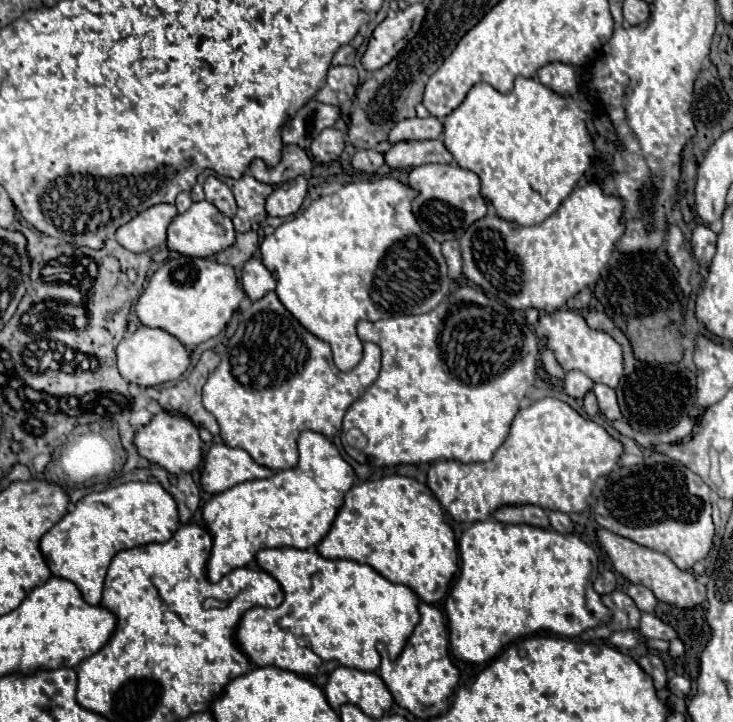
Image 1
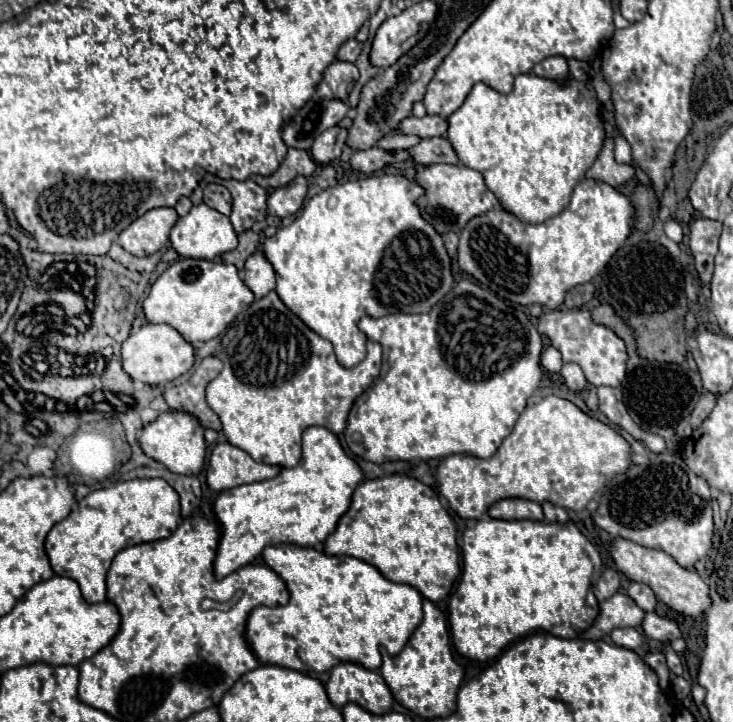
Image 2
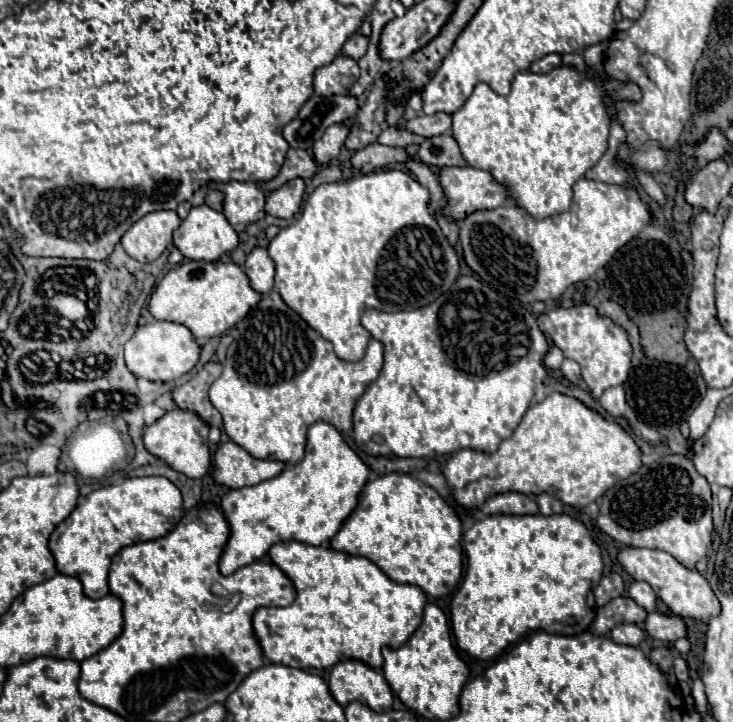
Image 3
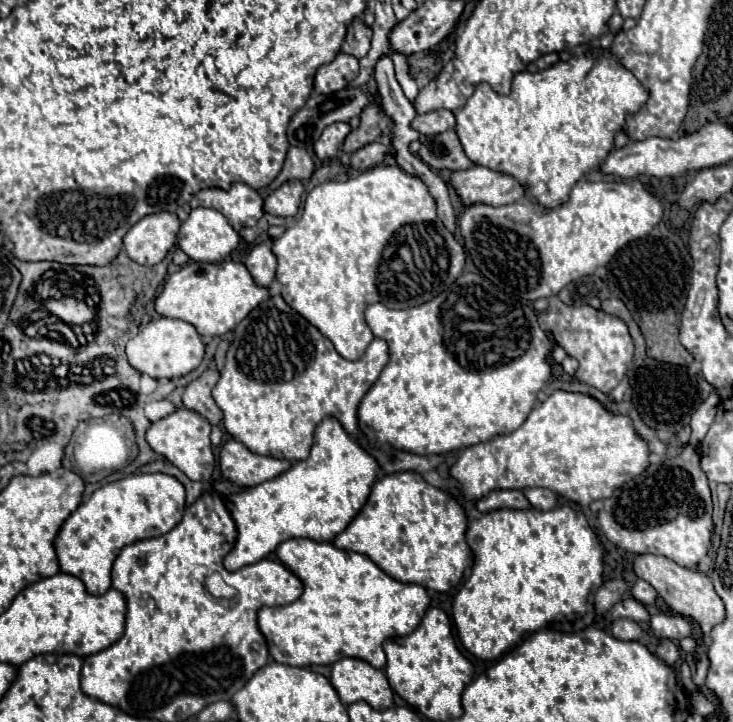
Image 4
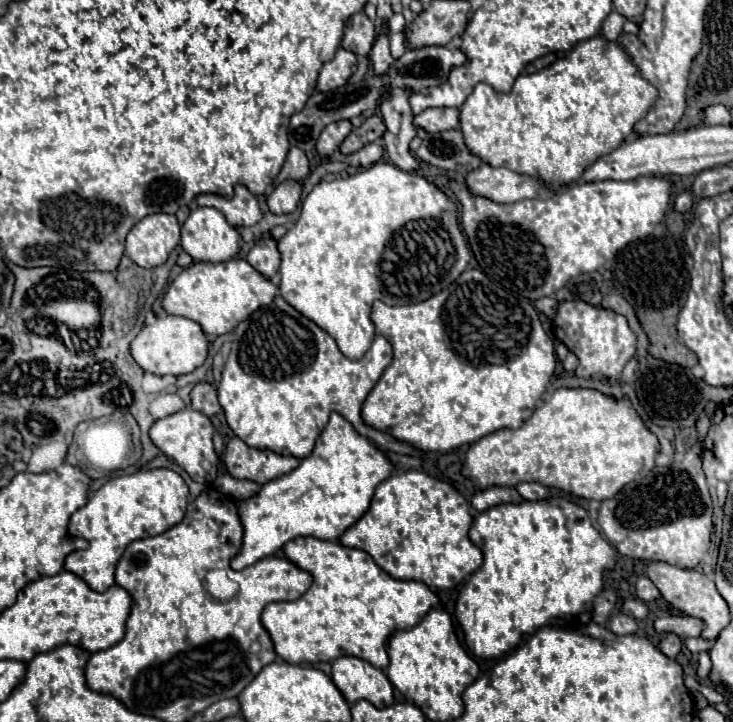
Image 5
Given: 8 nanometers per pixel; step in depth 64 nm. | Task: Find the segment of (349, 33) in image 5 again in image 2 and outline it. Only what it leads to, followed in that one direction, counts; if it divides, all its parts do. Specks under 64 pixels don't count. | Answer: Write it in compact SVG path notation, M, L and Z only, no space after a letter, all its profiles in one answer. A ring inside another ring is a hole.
M350 38L348 42L344 42L338 50L338 60L346 60L346 62L356 62L356 58L362 52L362 42L358 42L356 38Z

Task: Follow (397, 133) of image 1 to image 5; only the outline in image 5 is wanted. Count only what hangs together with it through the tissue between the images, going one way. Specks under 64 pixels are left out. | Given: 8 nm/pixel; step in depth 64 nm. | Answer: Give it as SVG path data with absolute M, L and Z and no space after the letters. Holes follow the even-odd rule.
M426 108L418 116L414 116L414 126L424 128L426 132L442 132L450 128L458 128L460 112L456 108Z

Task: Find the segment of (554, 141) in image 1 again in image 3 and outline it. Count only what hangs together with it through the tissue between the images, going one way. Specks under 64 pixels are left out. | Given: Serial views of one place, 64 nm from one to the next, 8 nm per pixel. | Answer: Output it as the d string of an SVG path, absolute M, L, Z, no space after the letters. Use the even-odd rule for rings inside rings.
M562 64L546 74L518 72L508 96L492 92L488 84L478 84L464 106L452 114L452 136L470 166L490 172L494 180L512 188L514 198L520 200L518 206L534 218L554 216L570 208L574 182L584 178L586 170L592 168L608 150L608 130L612 122L606 106L608 96L612 102L636 102L642 92L636 84L628 80L612 80L608 74L596 74L590 66L586 66L586 70L576 70Z

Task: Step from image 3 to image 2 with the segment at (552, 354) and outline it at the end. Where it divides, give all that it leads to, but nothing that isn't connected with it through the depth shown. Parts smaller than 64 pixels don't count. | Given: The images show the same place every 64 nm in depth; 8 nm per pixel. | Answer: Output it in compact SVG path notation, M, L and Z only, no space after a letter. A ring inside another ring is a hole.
M551 345L545 347L541 354L541 365L548 372L560 372L563 366L560 352Z

